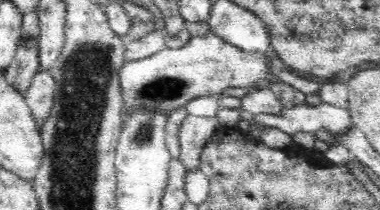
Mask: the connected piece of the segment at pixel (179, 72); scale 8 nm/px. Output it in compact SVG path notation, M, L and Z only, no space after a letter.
M209 31L205 37L190 37L186 45L178 49L164 47L150 57L125 61L120 77L124 97L123 115L128 106L144 105L146 109L164 109L170 113L192 101L195 97L222 94L229 87L250 87L265 81L269 86L277 81L276 74L268 72L265 53L250 53L224 41L222 37Z

